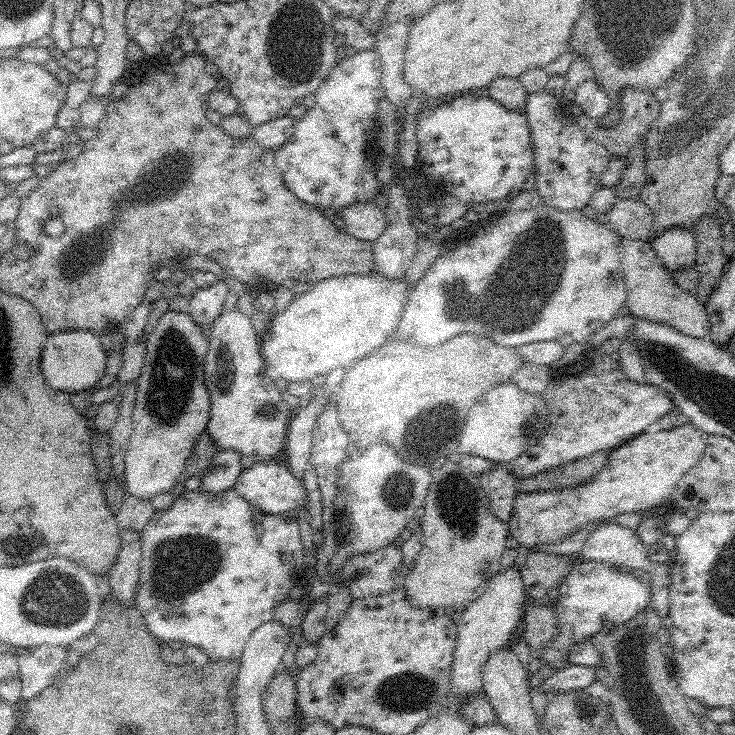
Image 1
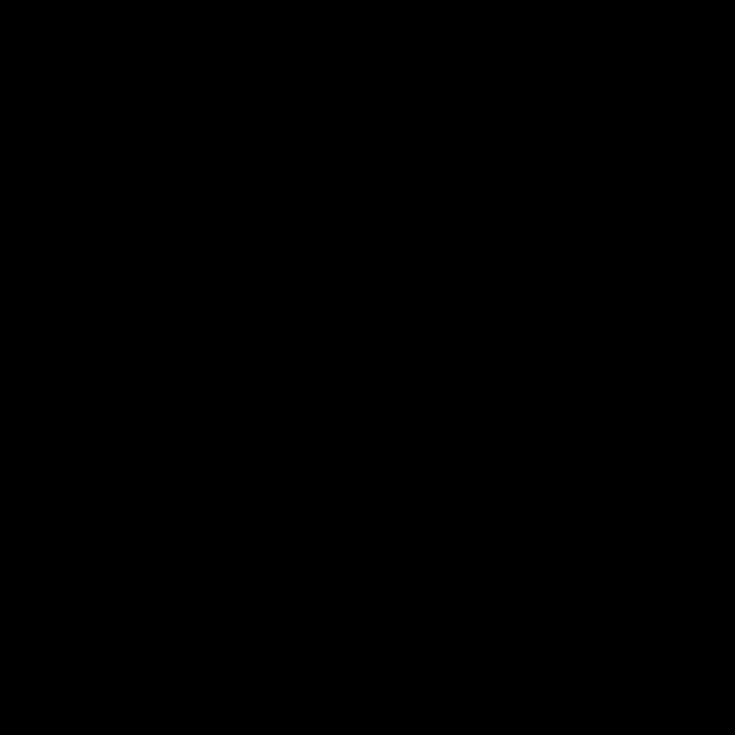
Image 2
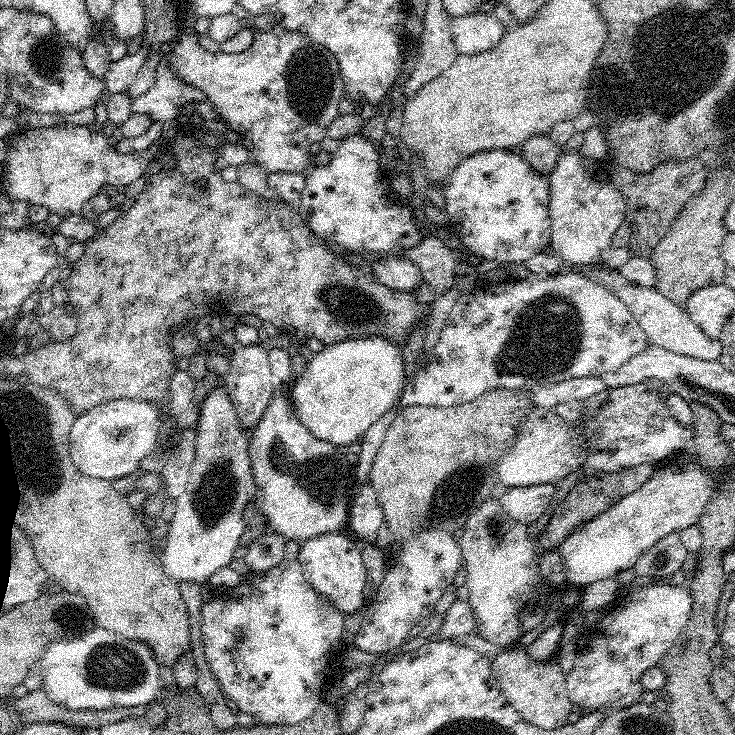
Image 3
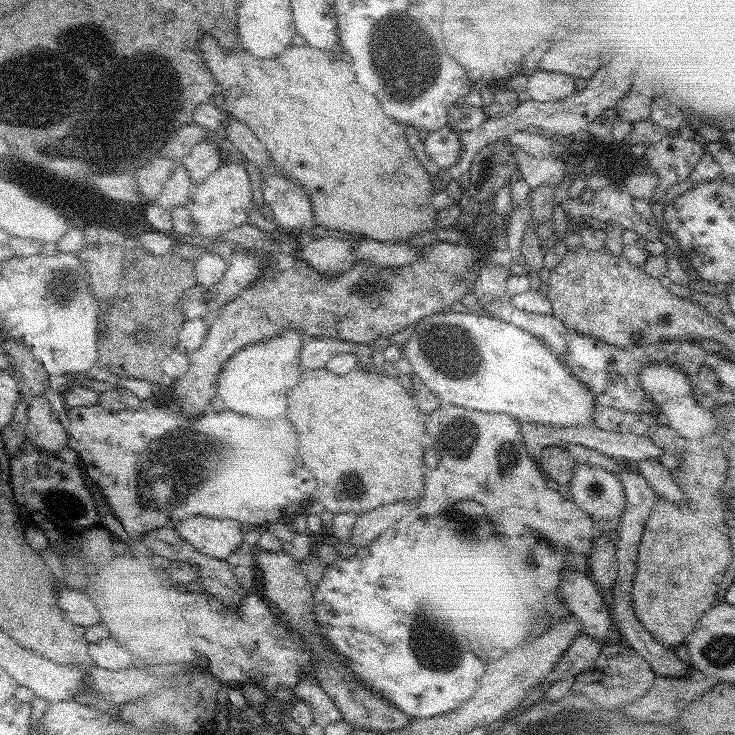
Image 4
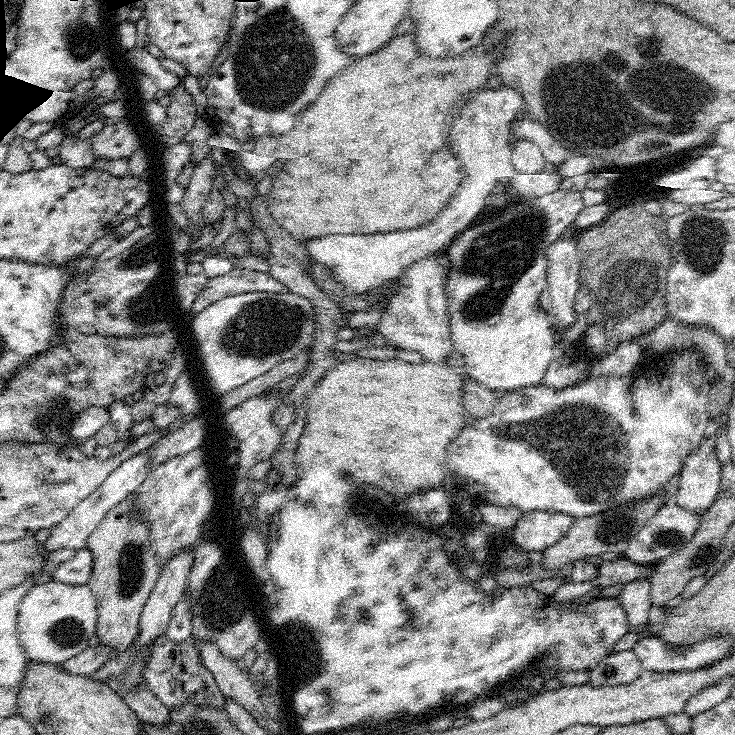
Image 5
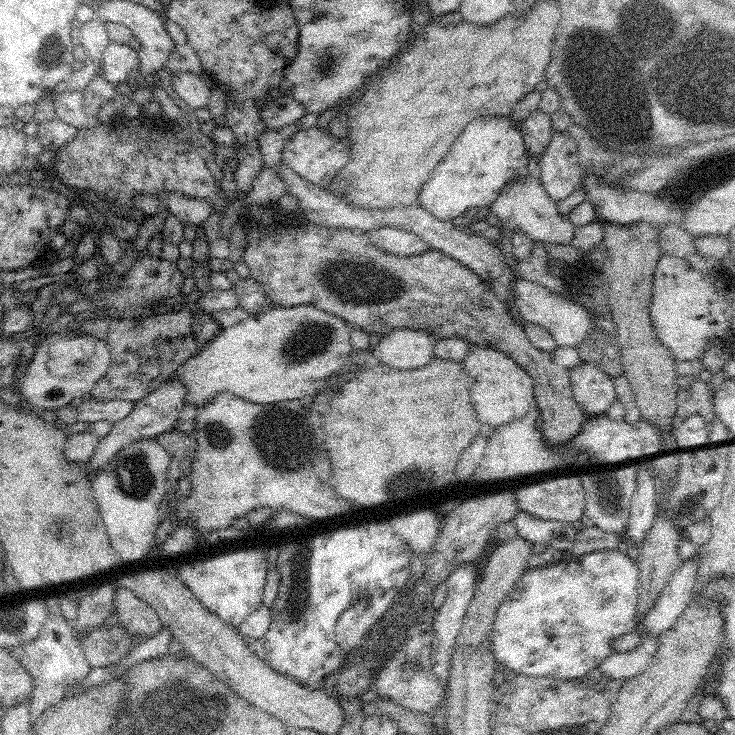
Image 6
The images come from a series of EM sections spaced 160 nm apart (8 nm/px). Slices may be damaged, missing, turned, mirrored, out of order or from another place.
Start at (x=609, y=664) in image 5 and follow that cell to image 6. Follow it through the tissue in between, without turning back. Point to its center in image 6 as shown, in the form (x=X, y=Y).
(x=622, y=666)

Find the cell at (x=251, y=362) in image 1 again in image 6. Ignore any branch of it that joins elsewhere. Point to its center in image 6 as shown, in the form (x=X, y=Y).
(x=252, y=455)

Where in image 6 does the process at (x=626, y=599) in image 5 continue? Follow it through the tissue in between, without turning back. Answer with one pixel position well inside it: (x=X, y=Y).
(x=644, y=509)

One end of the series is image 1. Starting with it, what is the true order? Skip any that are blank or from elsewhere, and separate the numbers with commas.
1, 3, 6, 4, 5

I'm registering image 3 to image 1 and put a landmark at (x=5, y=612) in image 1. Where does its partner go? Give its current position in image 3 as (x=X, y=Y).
(x=75, y=677)

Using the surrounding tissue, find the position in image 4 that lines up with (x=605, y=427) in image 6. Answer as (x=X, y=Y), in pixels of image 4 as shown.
(x=143, y=435)

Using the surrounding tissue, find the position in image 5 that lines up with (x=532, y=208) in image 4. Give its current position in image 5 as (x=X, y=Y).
(x=191, y=204)

